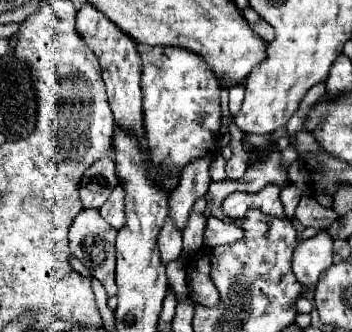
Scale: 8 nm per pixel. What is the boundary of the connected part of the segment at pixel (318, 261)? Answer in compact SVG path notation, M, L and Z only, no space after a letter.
M319 231L315 237L301 241L293 253L293 273L297 281L313 291L327 267L333 265L333 239L327 231Z

